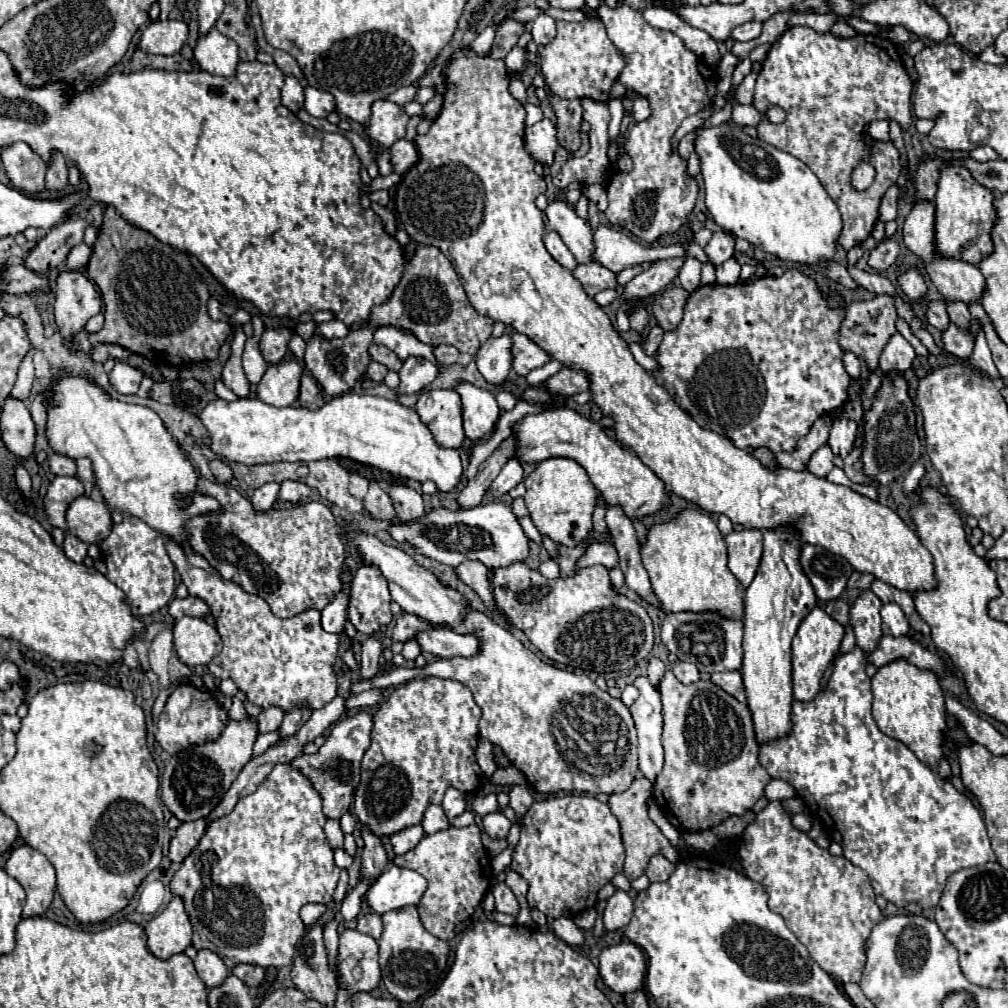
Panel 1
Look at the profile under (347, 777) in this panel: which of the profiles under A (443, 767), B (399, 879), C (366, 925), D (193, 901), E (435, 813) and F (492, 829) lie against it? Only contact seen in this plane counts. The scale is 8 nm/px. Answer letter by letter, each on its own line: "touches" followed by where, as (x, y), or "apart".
A: touches (361, 762)
B: apart
C: apart
D: touches (313, 787)
E: apart
F: apart

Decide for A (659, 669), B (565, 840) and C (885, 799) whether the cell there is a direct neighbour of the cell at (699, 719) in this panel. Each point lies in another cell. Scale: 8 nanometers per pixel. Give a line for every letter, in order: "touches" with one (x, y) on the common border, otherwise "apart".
A: touches (661, 678)
B: apart
C: touches (761, 763)

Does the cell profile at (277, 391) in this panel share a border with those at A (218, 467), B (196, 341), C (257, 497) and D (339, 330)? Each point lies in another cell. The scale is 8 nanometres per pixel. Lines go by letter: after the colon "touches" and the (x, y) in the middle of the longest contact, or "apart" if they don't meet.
A: apart
B: apart
C: apart
D: apart

